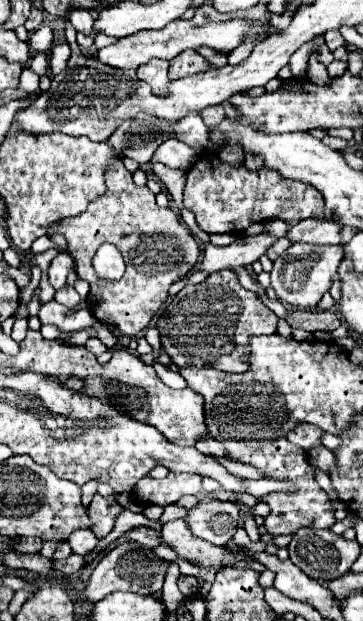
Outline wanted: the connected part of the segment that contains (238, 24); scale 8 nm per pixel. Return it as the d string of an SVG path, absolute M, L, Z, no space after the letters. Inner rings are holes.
M177 18L161 30L139 30L131 36L119 38L115 44L97 50L93 54L93 58L107 64L107 66L113 66L113 68L133 68L133 70L137 70L141 64L145 64L153 58L171 60L187 48L209 46L217 52L231 52L237 46L241 46L247 38L251 38L251 36L257 38L261 34L273 36L273 34L279 34L279 30L275 30L275 26L271 22L255 22L255 20L247 20L247 18L235 18L235 20L225 20L225 22L209 22L209 24L203 24L203 26L191 26L189 20Z

